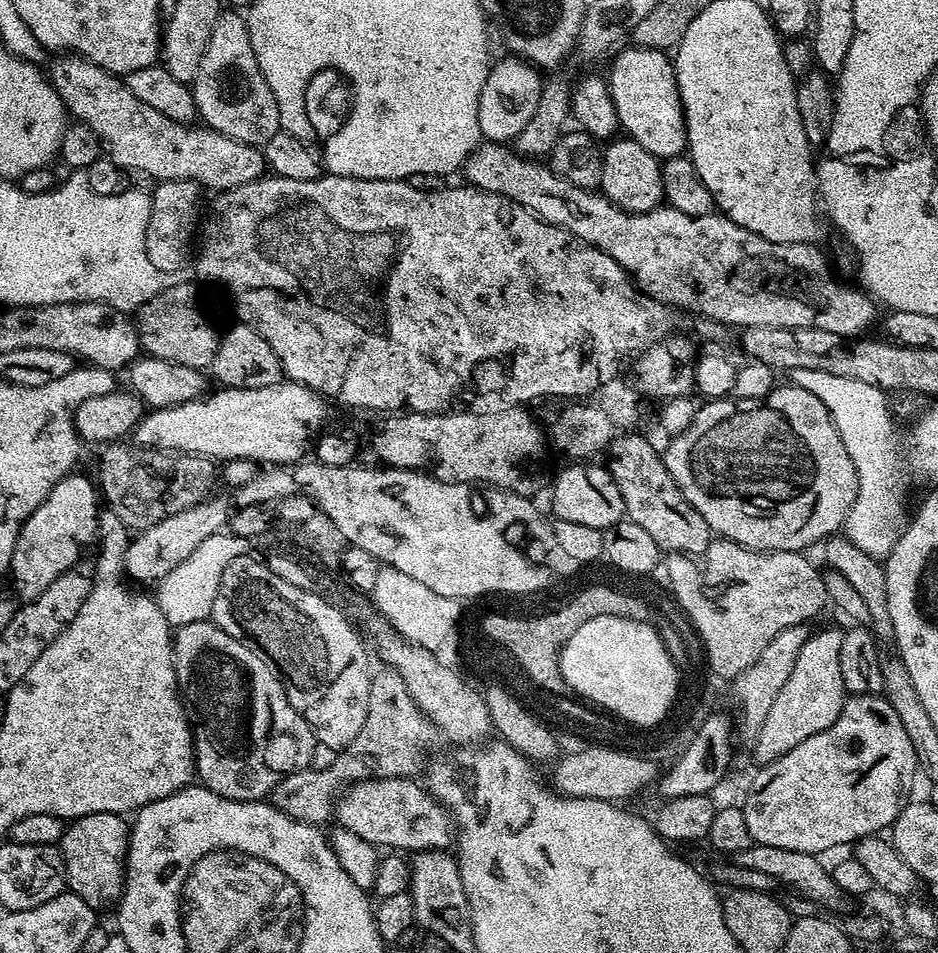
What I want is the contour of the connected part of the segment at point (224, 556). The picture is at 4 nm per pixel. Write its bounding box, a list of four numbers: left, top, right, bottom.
[154,530,242,626]

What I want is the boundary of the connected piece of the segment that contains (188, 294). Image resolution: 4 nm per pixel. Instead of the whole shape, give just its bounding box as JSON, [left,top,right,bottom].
[135,283,221,370]

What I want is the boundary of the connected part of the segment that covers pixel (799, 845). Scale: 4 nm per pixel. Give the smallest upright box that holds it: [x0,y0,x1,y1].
[742,694,918,854]

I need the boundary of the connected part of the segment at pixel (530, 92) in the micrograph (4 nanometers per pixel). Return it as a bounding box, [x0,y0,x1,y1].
[478,58,542,142]

